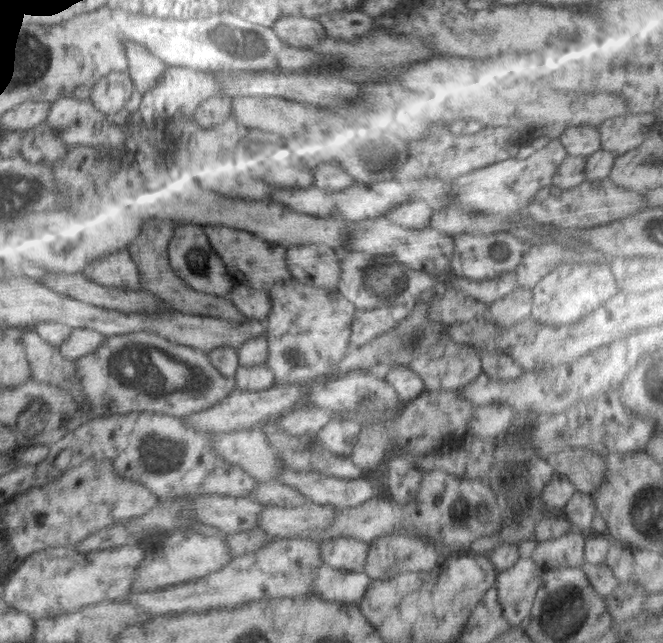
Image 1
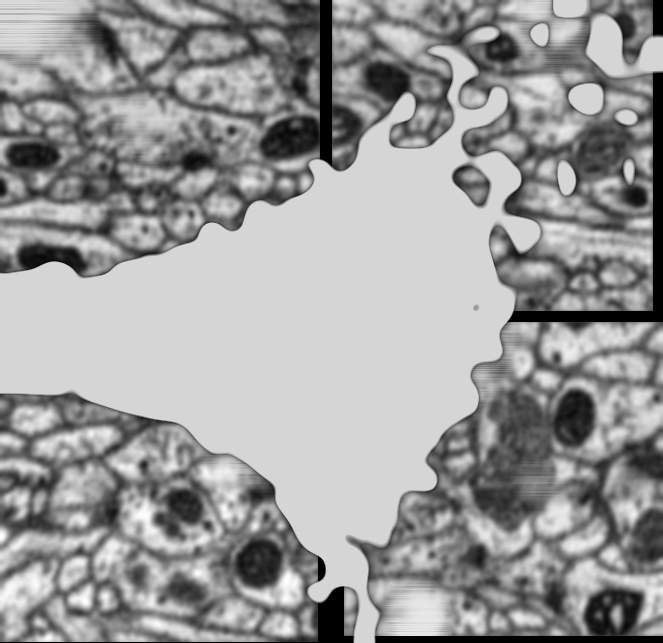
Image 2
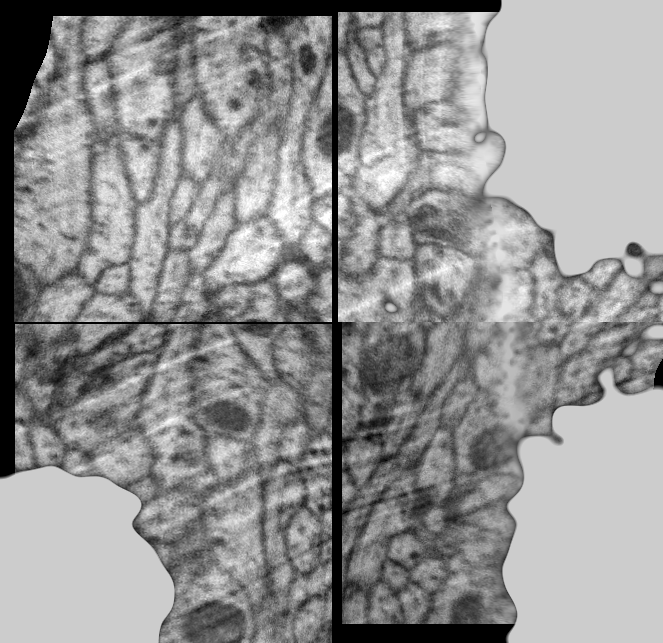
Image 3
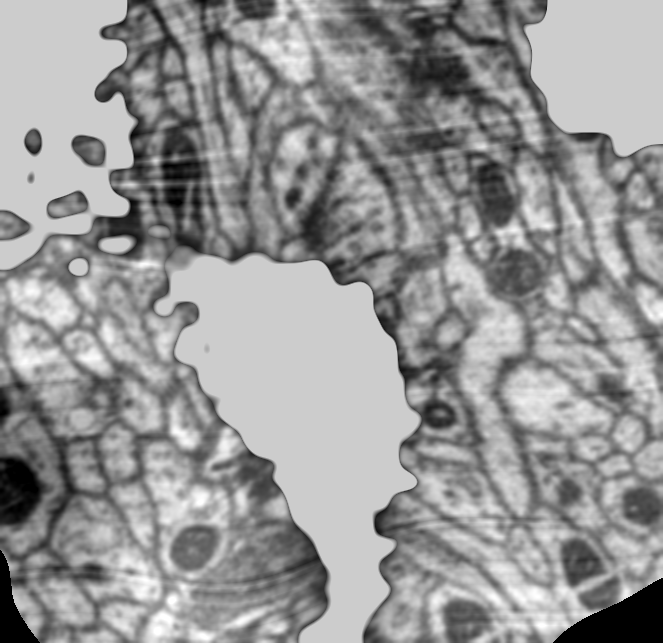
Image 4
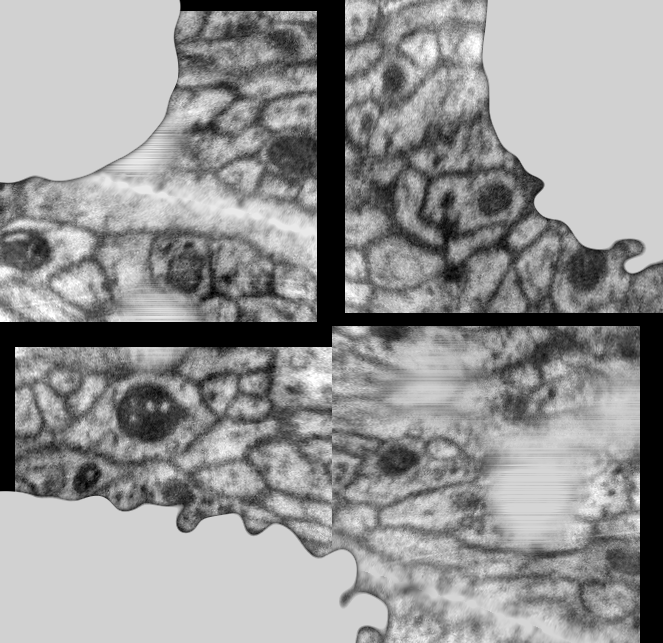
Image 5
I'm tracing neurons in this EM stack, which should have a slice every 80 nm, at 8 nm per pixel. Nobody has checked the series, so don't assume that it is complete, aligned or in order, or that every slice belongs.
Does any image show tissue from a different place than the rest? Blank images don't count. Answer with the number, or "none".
none

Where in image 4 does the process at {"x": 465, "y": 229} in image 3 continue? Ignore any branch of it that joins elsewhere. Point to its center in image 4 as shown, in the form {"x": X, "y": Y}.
{"x": 295, "y": 171}

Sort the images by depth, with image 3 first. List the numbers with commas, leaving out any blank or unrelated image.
3, 5, 1, 4, 2

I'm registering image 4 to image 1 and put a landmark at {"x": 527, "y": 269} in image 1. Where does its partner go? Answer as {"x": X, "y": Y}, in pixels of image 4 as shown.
{"x": 441, "y": 448}

